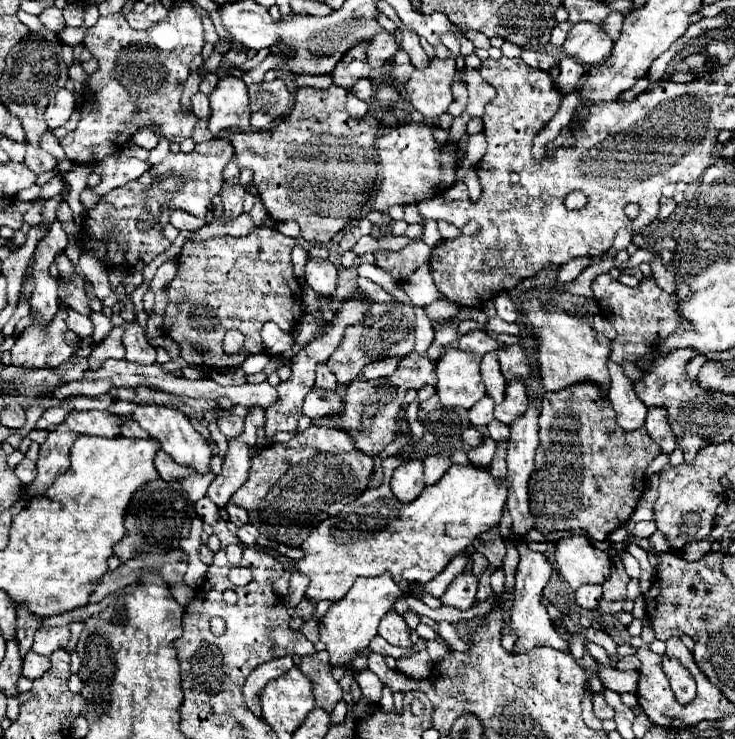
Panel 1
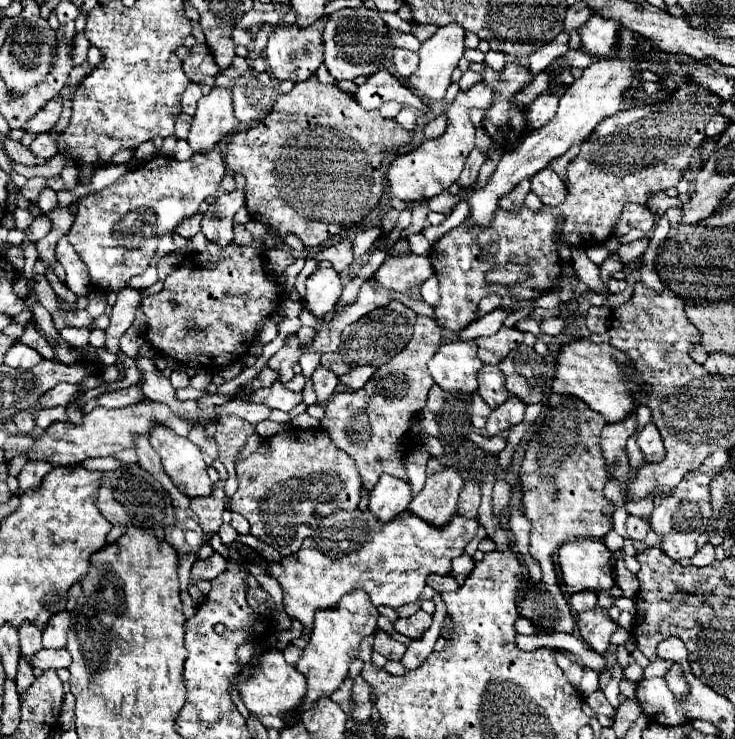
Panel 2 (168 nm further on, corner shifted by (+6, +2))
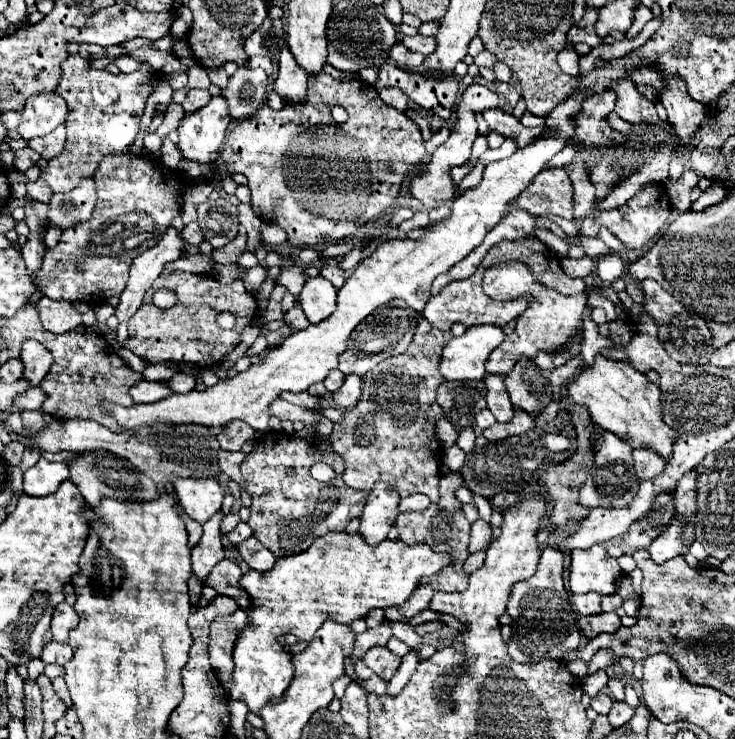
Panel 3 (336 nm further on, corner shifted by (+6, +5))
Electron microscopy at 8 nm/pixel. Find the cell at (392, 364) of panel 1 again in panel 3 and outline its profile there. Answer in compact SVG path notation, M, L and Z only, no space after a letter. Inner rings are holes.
M348 374L340 390L334 392L334 402L338 408L352 408L360 400L360 394L362 394L362 378L356 374Z

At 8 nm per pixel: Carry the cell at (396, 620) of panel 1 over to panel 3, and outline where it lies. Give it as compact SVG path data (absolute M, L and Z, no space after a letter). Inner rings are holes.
M374 646L364 654L364 664L378 676L382 676L384 680L390 680L392 674L398 670L400 666L400 656L396 656L394 652L390 652L386 646Z

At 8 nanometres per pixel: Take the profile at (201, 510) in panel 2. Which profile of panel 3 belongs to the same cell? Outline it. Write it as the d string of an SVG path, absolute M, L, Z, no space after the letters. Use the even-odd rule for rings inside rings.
M218 510L210 520L202 524L202 538L192 548L192 570L194 574L204 582L204 578L210 574L210 570L224 558L224 546L222 546L222 534L220 534L220 522L224 514Z

